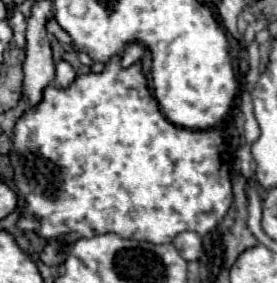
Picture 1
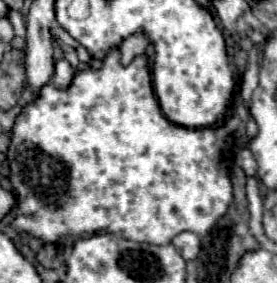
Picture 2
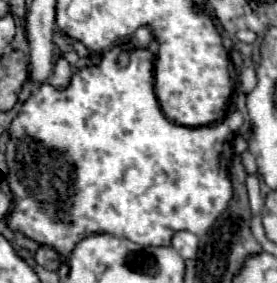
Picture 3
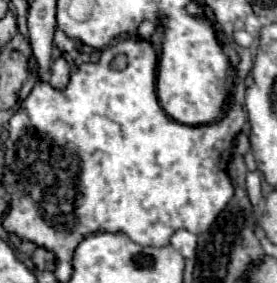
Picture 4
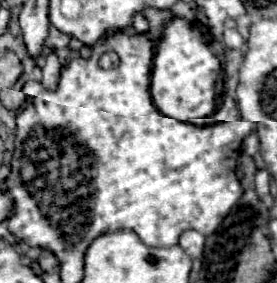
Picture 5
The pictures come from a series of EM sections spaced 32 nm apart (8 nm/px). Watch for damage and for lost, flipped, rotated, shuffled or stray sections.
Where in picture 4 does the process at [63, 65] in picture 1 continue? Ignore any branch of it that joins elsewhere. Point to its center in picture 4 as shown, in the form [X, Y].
[60, 72]

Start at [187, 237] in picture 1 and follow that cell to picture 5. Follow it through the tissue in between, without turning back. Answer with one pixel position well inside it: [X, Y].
[193, 243]

